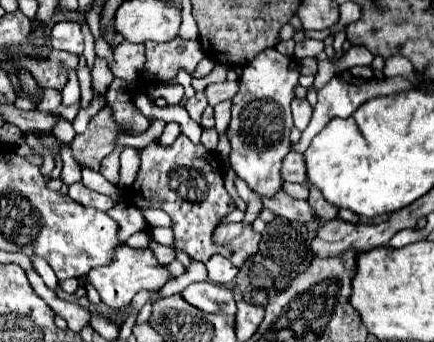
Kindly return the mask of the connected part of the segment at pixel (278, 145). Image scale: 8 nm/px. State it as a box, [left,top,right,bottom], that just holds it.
[227,49,297,195]

